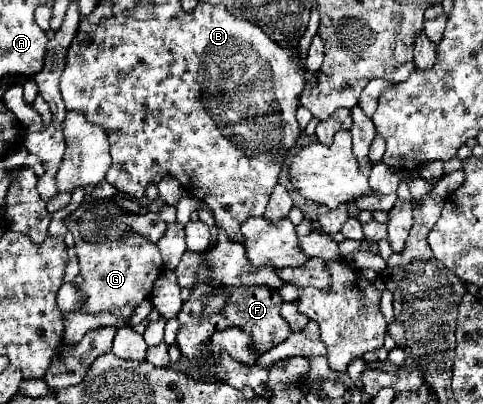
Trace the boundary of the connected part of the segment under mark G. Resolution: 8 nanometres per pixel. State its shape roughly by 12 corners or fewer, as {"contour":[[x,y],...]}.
{"contour":[[130,234],[90,246],[78,238],[80,312],[150,298],[162,272],[156,244]]}

